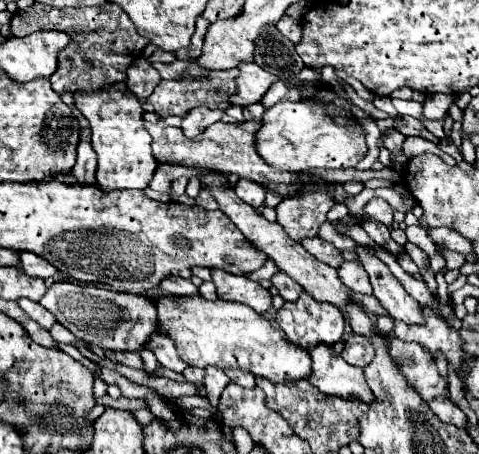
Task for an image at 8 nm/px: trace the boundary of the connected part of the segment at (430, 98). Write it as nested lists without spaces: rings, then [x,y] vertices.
[[[427,95],[425,105],[423,105],[423,117],[427,121],[439,121],[447,115],[449,105],[453,103],[453,95]]]

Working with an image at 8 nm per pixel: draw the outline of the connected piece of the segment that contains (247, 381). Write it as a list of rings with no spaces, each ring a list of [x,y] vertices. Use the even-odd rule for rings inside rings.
[[[225,371],[225,373],[233,383],[241,387],[249,387],[249,389],[255,387],[255,375],[251,375],[249,371]]]

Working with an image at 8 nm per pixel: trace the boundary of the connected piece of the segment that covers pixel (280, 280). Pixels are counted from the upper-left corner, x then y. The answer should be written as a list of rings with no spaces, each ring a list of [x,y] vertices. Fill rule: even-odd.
[[[279,273],[279,275],[275,275],[273,279],[271,279],[271,283],[273,283],[273,287],[277,287],[277,291],[279,291],[279,295],[285,299],[285,301],[295,301],[295,299],[299,299],[299,295],[301,295],[301,291],[303,291],[303,287],[299,287],[299,283],[295,283],[287,273]]]

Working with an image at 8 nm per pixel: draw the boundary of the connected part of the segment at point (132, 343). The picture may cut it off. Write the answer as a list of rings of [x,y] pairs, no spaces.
[[[67,281],[53,283],[39,301],[55,319],[67,327],[75,337],[97,345],[105,351],[141,351],[147,347],[147,339],[159,329],[157,305],[147,295],[117,293],[91,285],[73,285]]]

